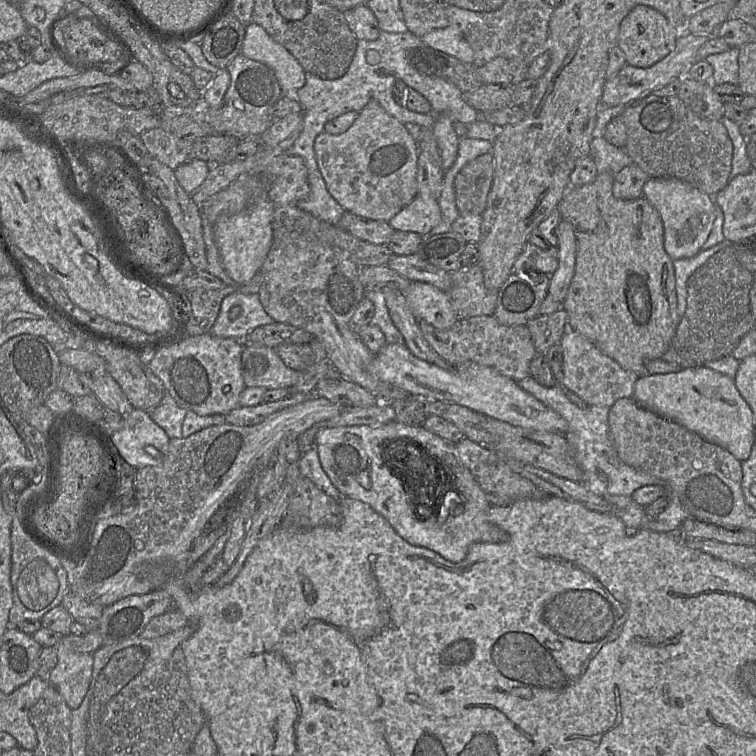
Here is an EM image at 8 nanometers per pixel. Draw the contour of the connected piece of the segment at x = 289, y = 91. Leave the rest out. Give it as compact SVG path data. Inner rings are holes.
M255 23L246 26L240 54L273 70L283 95L295 96L305 84L305 71L298 60Z

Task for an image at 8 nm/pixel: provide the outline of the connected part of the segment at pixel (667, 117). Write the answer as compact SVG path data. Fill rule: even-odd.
M652 93L627 105L621 117L627 130L624 150L650 177L678 179L708 195L716 195L726 187L733 145L720 120L697 116L678 96L660 97Z

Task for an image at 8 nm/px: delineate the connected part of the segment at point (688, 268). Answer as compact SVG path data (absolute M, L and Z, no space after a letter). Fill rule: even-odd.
M723 240L717 245L700 251L697 255L691 258L682 258L677 260L672 260L675 274L675 288L676 288L676 297L677 297L677 312L678 315L682 318L686 311L687 306L687 280L689 277L699 269L710 257L715 253L720 251L722 248L730 245L727 240Z

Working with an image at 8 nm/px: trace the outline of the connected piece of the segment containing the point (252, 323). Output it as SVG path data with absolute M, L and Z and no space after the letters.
M235 291L222 300L219 315L210 333L219 338L242 341L255 328L273 322L264 310L258 294Z

